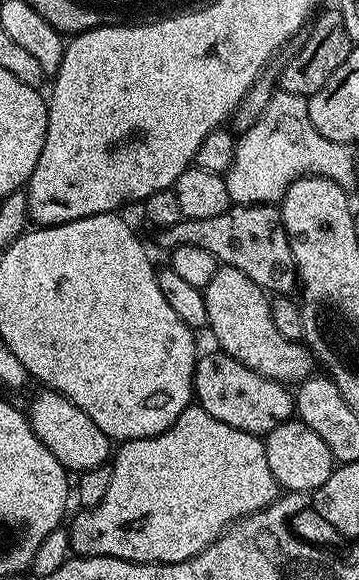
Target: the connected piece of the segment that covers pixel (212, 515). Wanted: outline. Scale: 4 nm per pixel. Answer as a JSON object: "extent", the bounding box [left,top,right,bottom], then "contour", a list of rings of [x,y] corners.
{"extent":[67,404,279,562],"contour":[[[196,404],[189,405],[173,425],[168,426],[161,434],[150,438],[131,438],[120,443],[111,458],[113,471],[111,472],[111,488],[107,488],[107,496],[103,496],[103,504],[90,510],[82,509],[81,514],[73,518],[73,523],[67,526],[69,531],[69,548],[74,555],[82,558],[122,558],[128,562],[182,562],[195,557],[203,552],[224,534],[239,518],[245,518],[264,506],[270,506],[279,496],[279,485],[272,475],[272,470],[267,464],[267,454],[264,452],[264,441],[258,435],[248,434],[239,428],[231,428],[231,424],[223,424],[223,420],[215,420],[205,409]]]}

